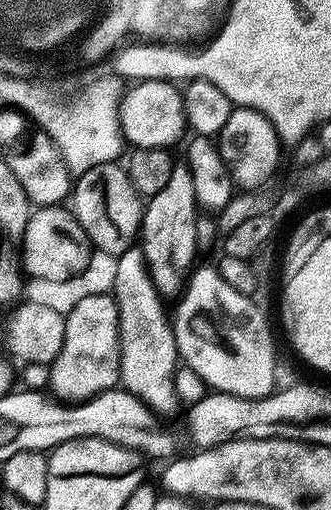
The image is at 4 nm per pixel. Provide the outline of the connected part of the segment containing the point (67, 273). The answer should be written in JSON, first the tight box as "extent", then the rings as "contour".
{"extent":[21,204,95,282],"contour":[[[61,204],[36,207],[30,213],[21,245],[23,245],[21,258],[26,270],[24,273],[47,282],[65,282],[68,278],[83,273],[88,268],[93,254],[95,255],[87,232],[83,232],[72,209]]]}

